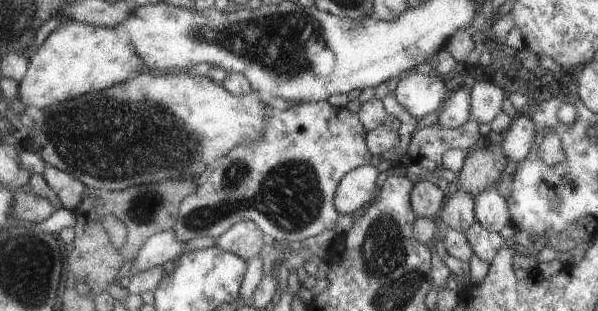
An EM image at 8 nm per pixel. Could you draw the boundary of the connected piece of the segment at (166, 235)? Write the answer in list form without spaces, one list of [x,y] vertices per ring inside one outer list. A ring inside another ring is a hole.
[[[173,230],[154,235],[134,259],[129,278],[136,273],[163,265],[167,261],[175,261],[183,253],[185,253],[185,242],[181,241]]]

